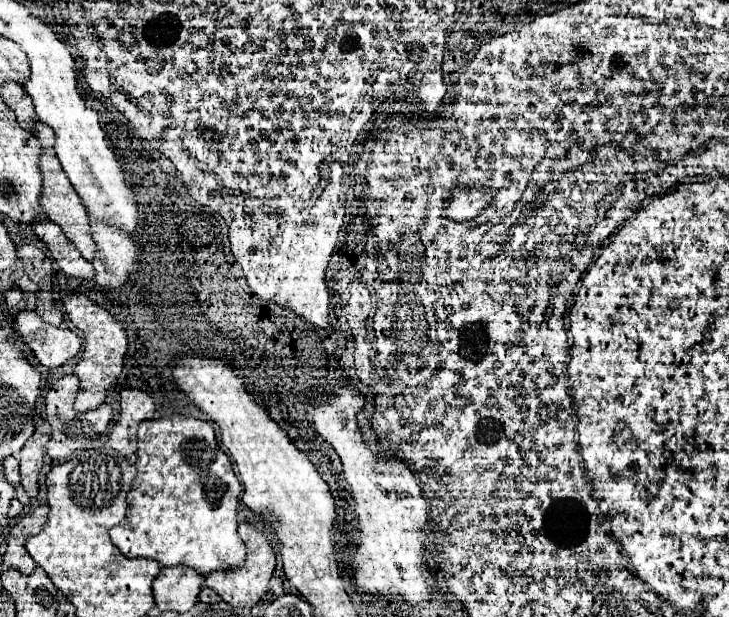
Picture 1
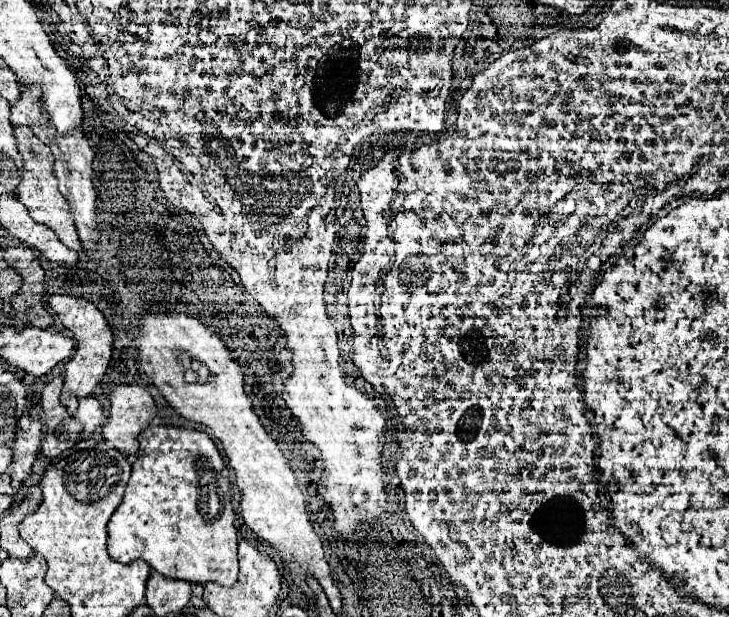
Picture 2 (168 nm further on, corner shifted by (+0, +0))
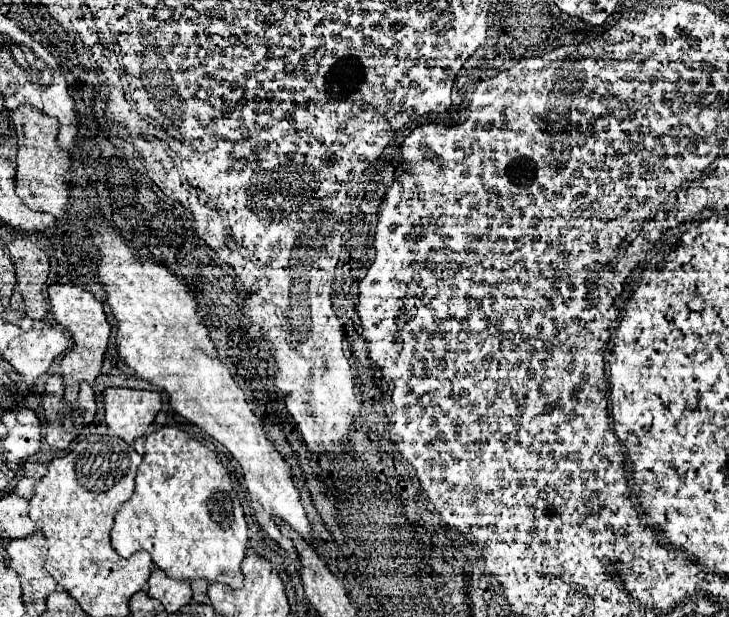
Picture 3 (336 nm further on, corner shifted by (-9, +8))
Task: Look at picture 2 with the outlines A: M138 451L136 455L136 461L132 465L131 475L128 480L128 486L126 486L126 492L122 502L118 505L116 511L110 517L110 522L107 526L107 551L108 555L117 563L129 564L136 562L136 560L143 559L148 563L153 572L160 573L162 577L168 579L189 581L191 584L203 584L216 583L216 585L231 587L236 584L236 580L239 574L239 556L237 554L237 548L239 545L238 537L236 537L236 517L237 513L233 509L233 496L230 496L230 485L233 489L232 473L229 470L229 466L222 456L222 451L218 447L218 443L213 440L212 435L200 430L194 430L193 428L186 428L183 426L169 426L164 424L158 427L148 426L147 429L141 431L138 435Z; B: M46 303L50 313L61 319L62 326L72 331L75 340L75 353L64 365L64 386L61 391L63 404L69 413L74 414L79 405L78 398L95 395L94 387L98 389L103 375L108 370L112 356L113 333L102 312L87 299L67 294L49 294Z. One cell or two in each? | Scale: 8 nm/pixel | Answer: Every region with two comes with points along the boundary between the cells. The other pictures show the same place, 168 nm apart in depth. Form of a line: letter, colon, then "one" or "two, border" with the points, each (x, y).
A: one
B: one

